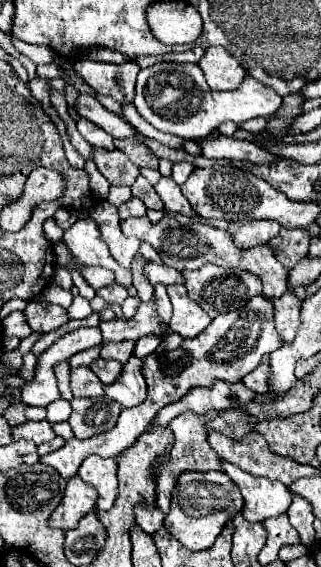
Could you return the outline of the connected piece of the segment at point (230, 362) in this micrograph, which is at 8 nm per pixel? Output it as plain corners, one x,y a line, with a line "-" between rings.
263,295
251,297
249,303
239,311
215,317
209,323
209,327
193,339
183,339
181,335
171,333
165,339
161,339
161,345
157,347
155,353
143,359
143,377
147,379
147,399
141,405
137,405
135,409
123,409
117,425
111,431
105,431
105,435
97,435
85,441
69,439
61,449
39,457
39,461
51,465
61,477
71,479
77,475
81,461
89,455
117,457
121,451
131,447
141,433
149,431
161,407
179,401
191,387
213,385
215,379
239,383
247,373
251,373
261,363
265,355
271,355
271,351
279,349
283,343
285,343
283,337
275,331
273,325
273,303

